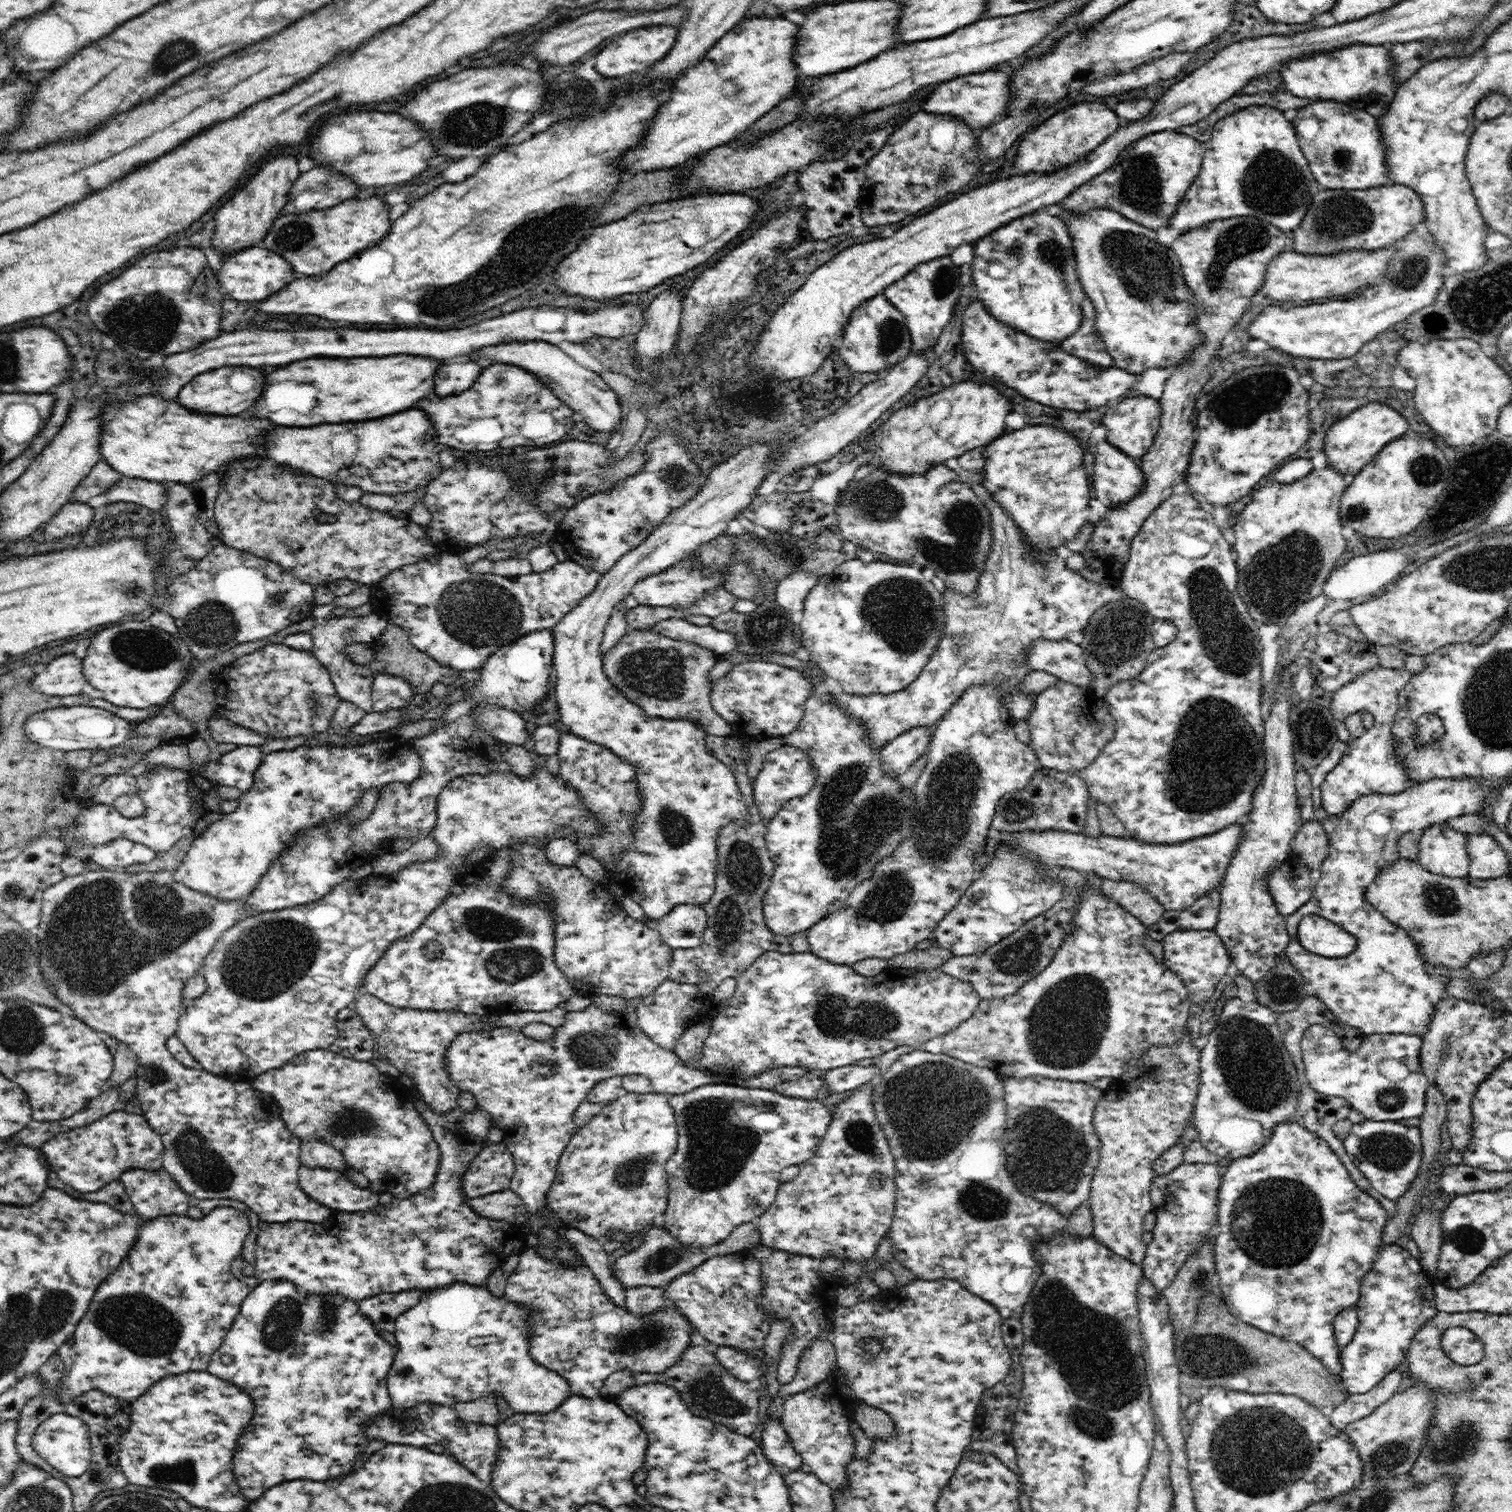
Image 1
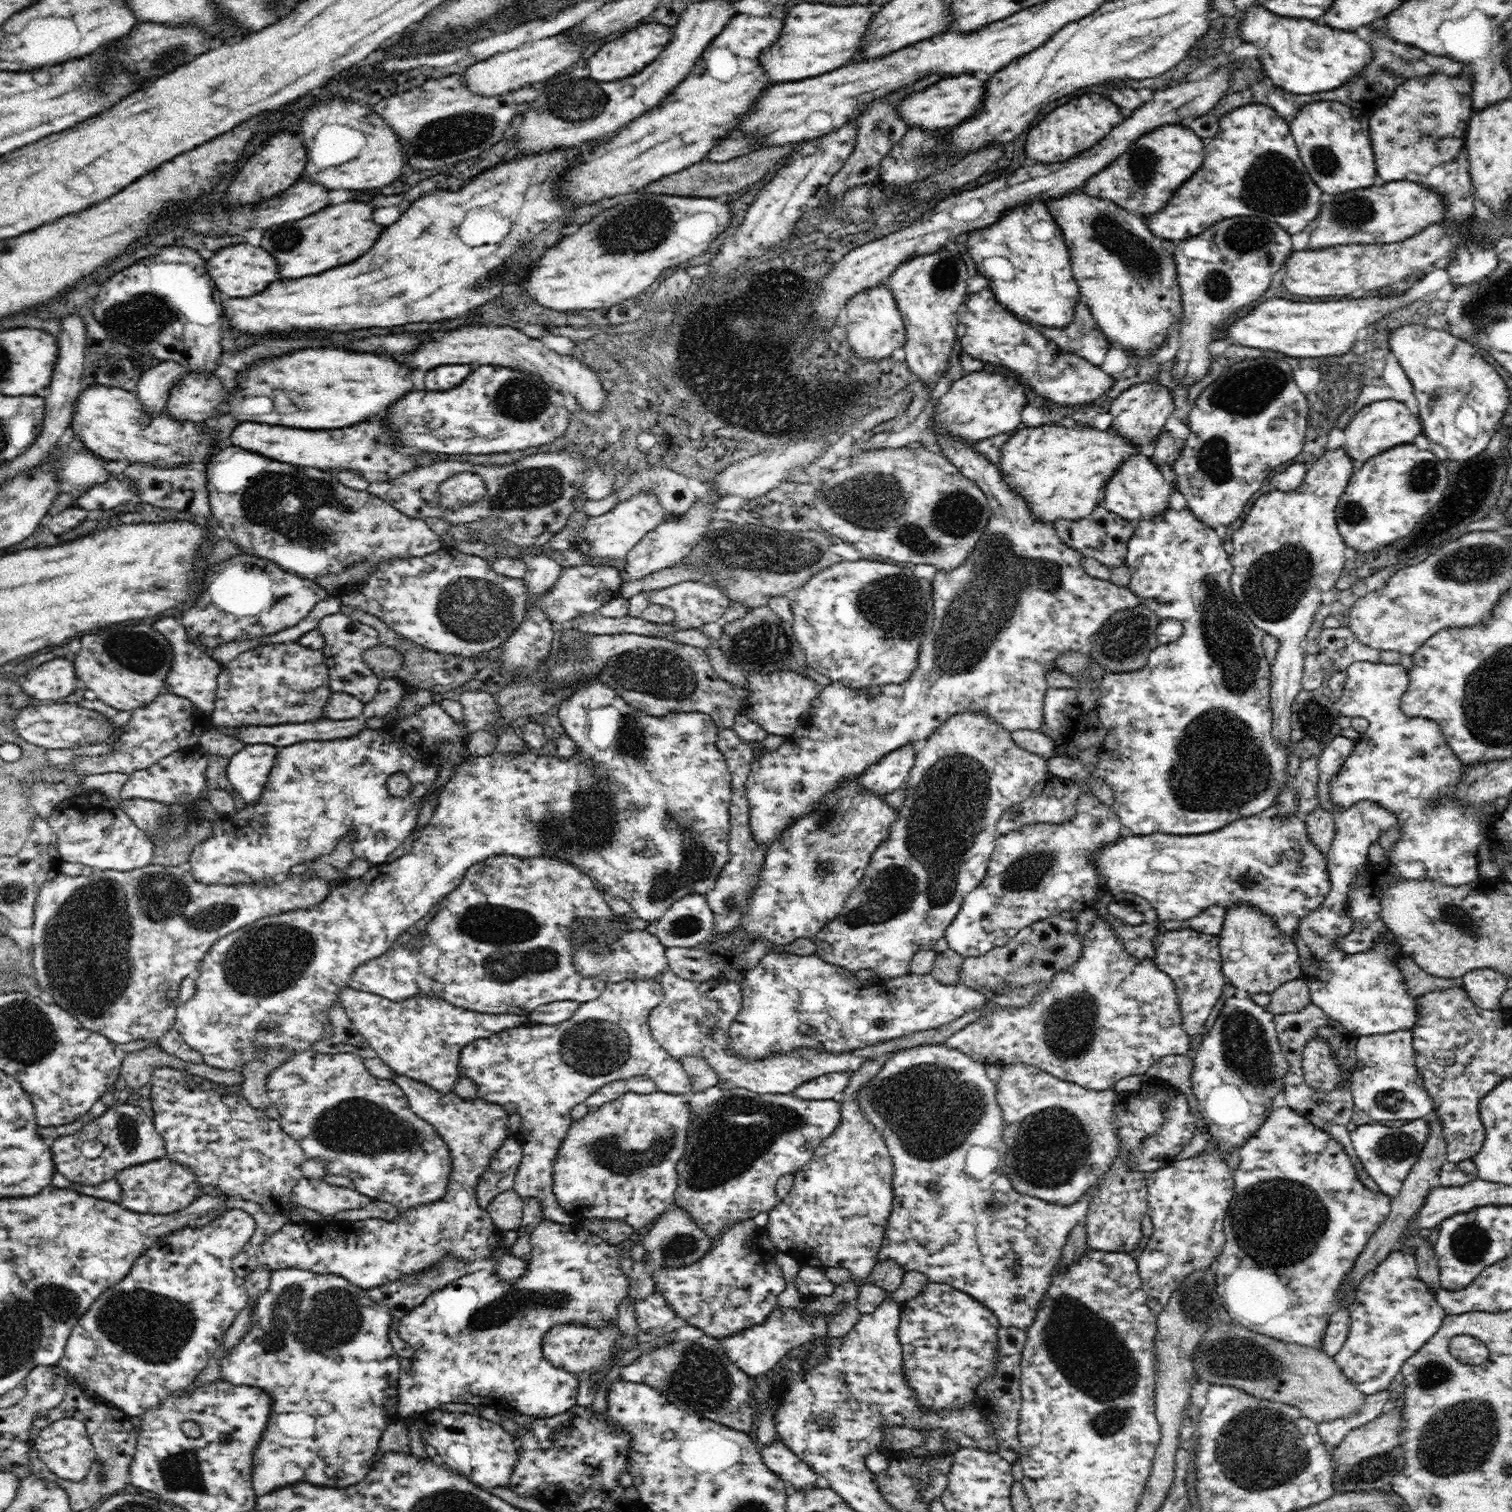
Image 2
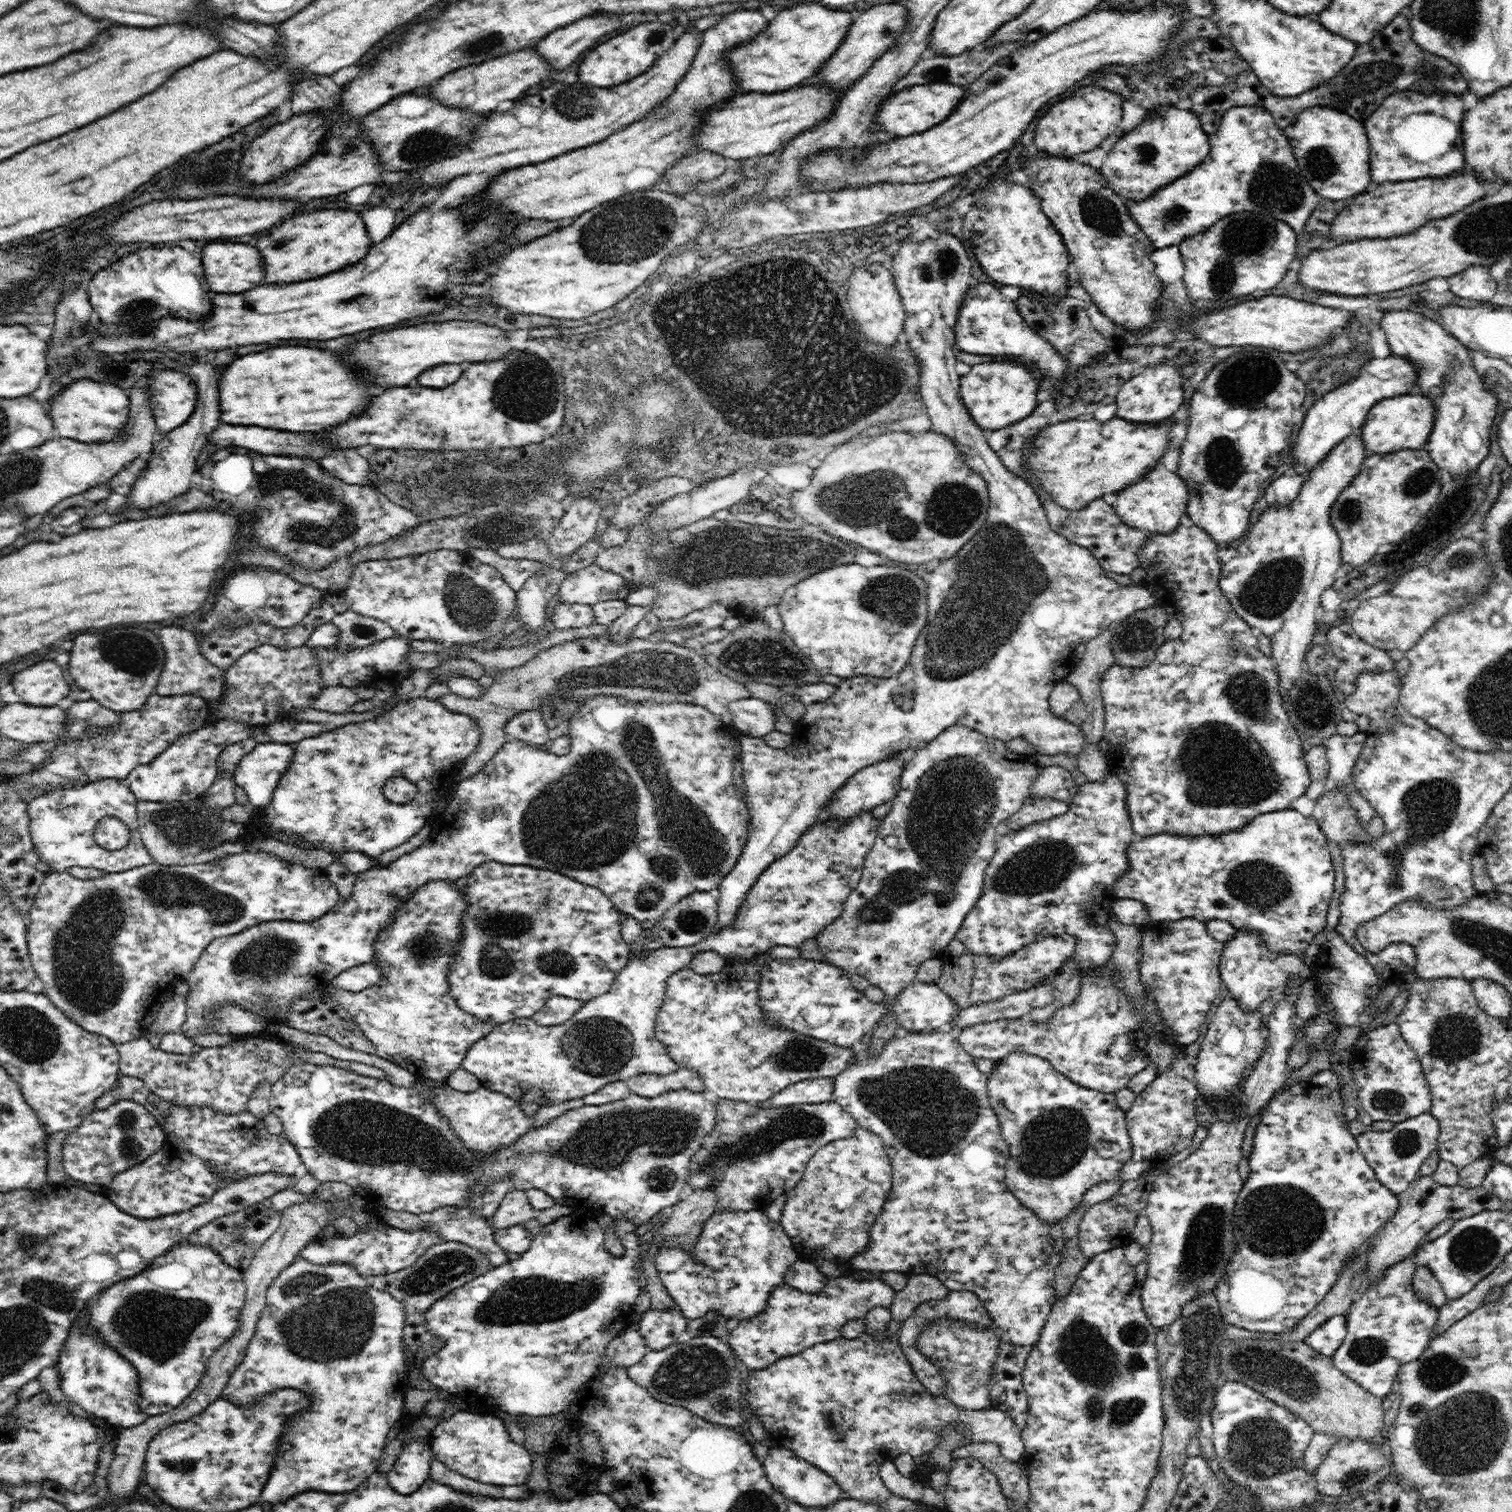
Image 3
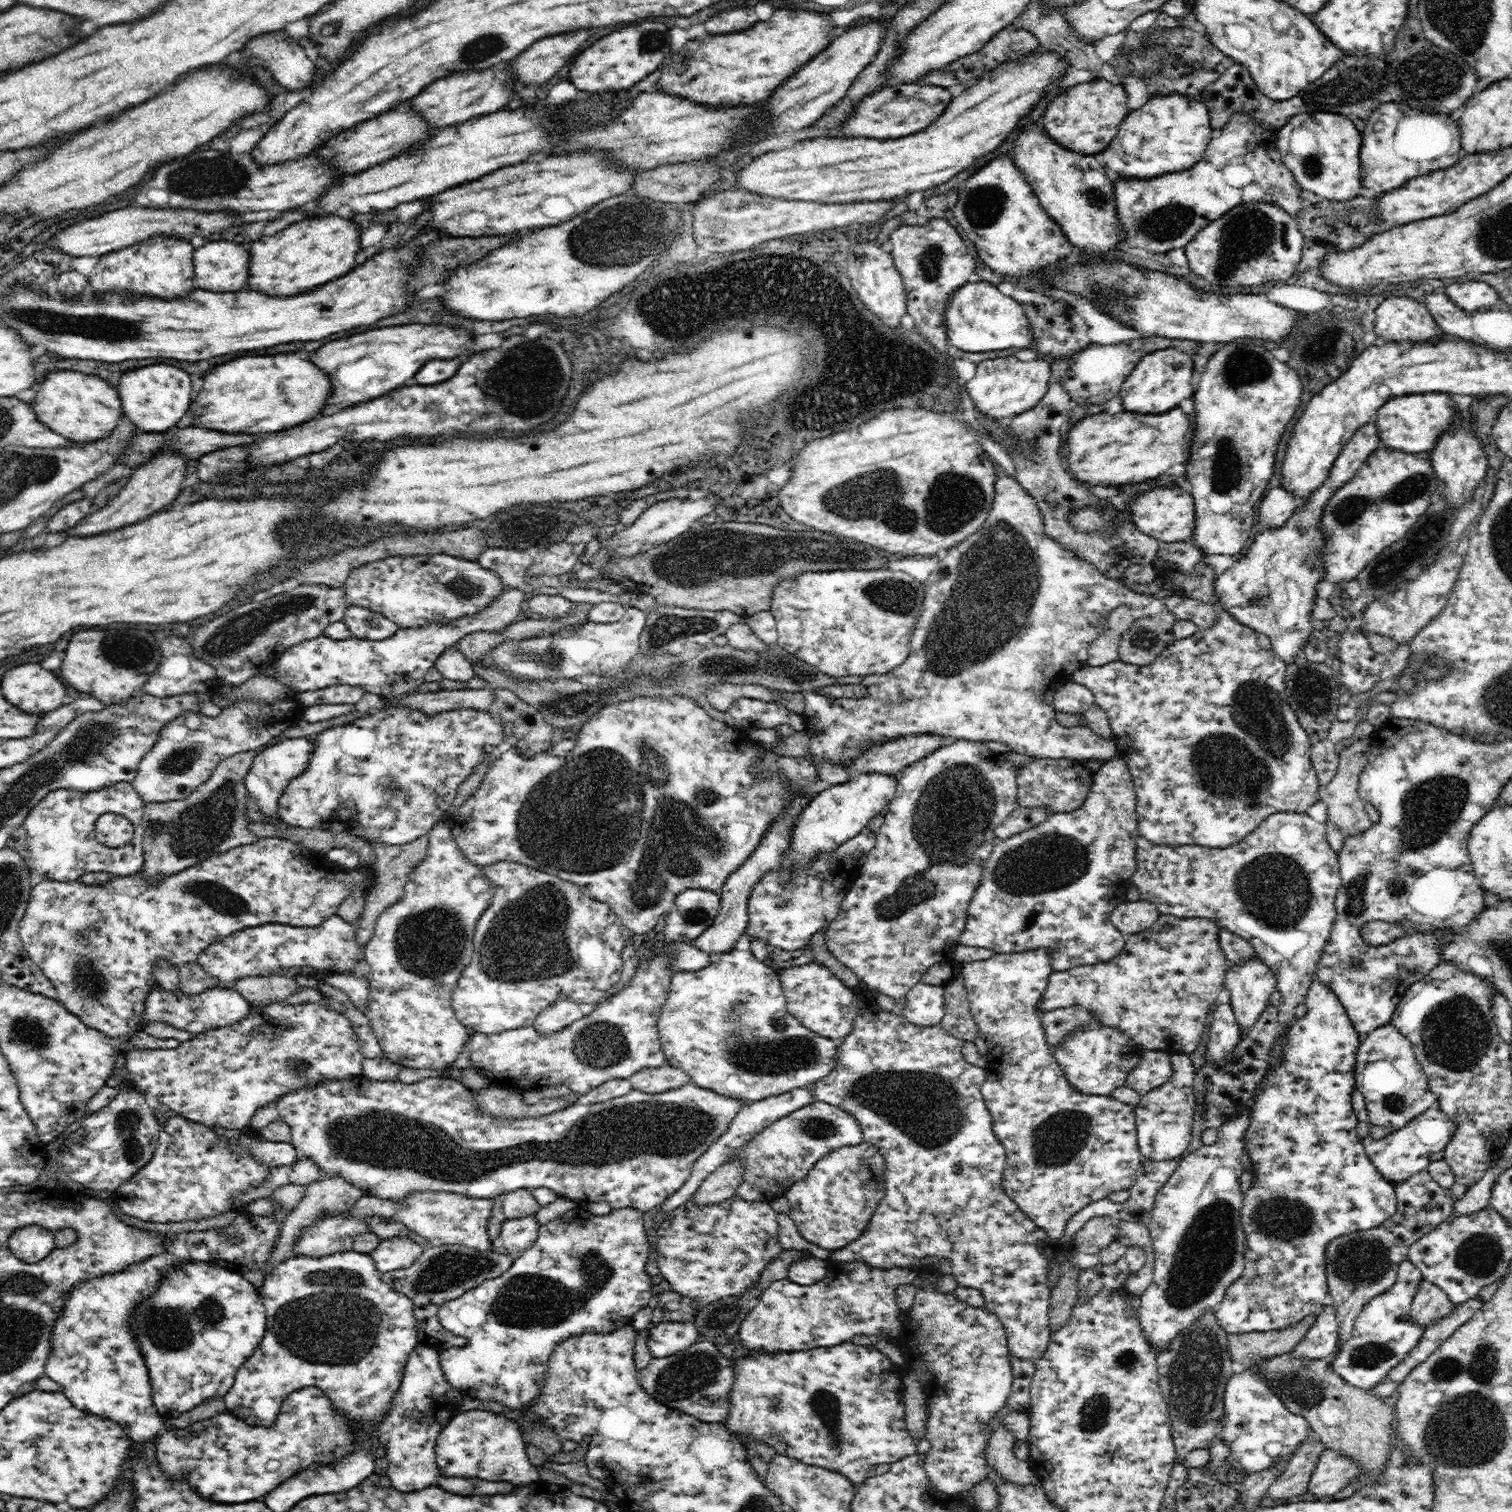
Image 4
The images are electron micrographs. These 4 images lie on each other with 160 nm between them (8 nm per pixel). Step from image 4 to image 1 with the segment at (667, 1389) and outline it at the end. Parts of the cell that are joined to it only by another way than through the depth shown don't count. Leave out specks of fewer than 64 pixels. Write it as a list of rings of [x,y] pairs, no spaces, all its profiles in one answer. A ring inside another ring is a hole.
[[[690,1344],[683,1355],[661,1373],[635,1373],[630,1370],[617,1370],[604,1380],[600,1396],[606,1400],[615,1400],[631,1386],[646,1383],[664,1383],[675,1388],[684,1404],[696,1415],[707,1418],[736,1431],[741,1435],[750,1435],[758,1428],[758,1400],[760,1391],[756,1390],[759,1382],[748,1382],[736,1379],[726,1368],[720,1366],[716,1355],[704,1346]]]

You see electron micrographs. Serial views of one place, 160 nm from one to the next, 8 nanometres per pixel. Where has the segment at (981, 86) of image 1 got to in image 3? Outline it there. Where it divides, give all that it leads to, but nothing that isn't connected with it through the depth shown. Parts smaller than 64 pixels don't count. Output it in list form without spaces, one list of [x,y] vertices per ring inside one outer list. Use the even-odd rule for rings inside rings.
[[[920,84],[900,90],[890,98],[882,101],[878,110],[878,126],[880,130],[893,134],[895,137],[905,137],[927,131],[928,128],[940,124],[946,116],[952,114],[956,104],[960,104],[964,96],[964,88],[956,84]]]

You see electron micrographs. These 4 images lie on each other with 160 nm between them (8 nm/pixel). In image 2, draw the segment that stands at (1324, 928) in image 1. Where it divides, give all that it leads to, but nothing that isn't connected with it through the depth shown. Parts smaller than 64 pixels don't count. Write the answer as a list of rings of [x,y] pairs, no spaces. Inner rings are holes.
[[[1358,661],[1352,663],[1346,672],[1343,690],[1335,697],[1335,705],[1340,714],[1348,718],[1362,716],[1369,722],[1367,730],[1355,741],[1350,756],[1344,760],[1341,769],[1331,778],[1330,801],[1338,809],[1350,808],[1361,800],[1377,802],[1397,816],[1397,827],[1401,835],[1389,853],[1385,853],[1383,863],[1370,865],[1370,876],[1364,877],[1362,871],[1356,875],[1352,890],[1348,895],[1349,918],[1352,919],[1352,932],[1342,936],[1336,942],[1336,950],[1348,954],[1372,950],[1376,940],[1392,942],[1395,934],[1385,925],[1380,916],[1380,900],[1384,888],[1389,882],[1396,880],[1435,880],[1446,886],[1462,886],[1475,881],[1478,874],[1477,854],[1480,843],[1487,840],[1482,832],[1482,816],[1495,816],[1494,803],[1482,806],[1466,807],[1454,801],[1454,790],[1461,782],[1463,772],[1468,766],[1456,757],[1442,732],[1441,726],[1435,721],[1422,716],[1409,717],[1400,709],[1400,702],[1409,685],[1408,671],[1398,664],[1371,663]]]

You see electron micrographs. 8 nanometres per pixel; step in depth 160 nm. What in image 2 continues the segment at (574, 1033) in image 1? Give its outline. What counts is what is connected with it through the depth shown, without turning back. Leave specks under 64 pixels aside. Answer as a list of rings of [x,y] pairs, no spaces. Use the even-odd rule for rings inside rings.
[[[648,979],[648,980],[624,980],[624,982],[618,982],[616,984],[607,984],[606,989],[600,994],[600,997],[597,997],[591,1002],[580,1003],[579,1008],[576,1010],[576,1013],[568,1020],[564,1020],[561,1024],[541,1024],[529,1022],[528,1024],[522,1024],[516,1028],[507,1029],[504,1031],[497,1032],[496,1034],[489,1036],[488,1038],[480,1038],[470,1042],[463,1050],[460,1056],[460,1061],[458,1065],[458,1074],[459,1077],[468,1077],[476,1083],[477,1086],[477,1098],[480,1098],[486,1102],[494,1102],[496,1104],[502,1105],[508,1115],[520,1115],[522,1118],[522,1125],[520,1126],[519,1132],[513,1135],[514,1139],[520,1143],[522,1147],[522,1160],[516,1174],[514,1174],[514,1190],[522,1199],[528,1200],[528,1198],[536,1198],[539,1200],[542,1205],[543,1216],[548,1220],[554,1220],[560,1224],[572,1224],[574,1219],[566,1212],[566,1209],[563,1209],[558,1201],[556,1200],[555,1194],[553,1193],[553,1164],[554,1159],[556,1158],[558,1149],[563,1143],[564,1137],[568,1130],[572,1128],[573,1119],[571,1111],[573,1108],[580,1103],[584,1103],[585,1100],[599,1088],[602,1088],[604,1084],[614,1082],[614,1080],[628,1080],[633,1076],[638,1075],[648,1075],[654,1083],[656,1083],[656,1090],[672,1093],[675,1095],[689,1095],[692,1093],[691,1090],[691,1080],[689,1074],[684,1070],[680,1060],[673,1058],[668,1055],[666,1050],[662,1049],[662,1046],[654,1041],[654,1037],[649,1028],[648,1018],[651,1016],[651,1013],[654,1011],[654,1008],[657,1008],[660,1003],[664,1001],[662,985],[659,984],[657,979]]]

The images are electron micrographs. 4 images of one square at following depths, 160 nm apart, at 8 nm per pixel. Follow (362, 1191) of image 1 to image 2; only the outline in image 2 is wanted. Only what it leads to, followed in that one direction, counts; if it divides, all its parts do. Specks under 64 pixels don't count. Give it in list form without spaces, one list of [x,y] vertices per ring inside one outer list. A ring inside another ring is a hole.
[[[304,1176],[298,1179],[293,1188],[292,1200],[320,1214],[323,1222],[333,1222],[333,1216],[337,1212],[364,1208],[372,1201],[356,1189],[330,1185],[323,1179]]]

